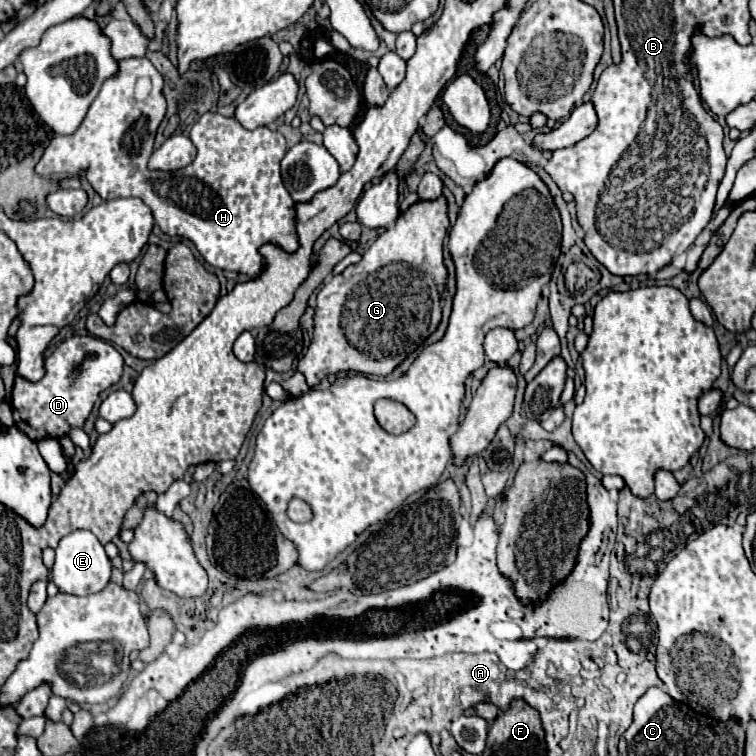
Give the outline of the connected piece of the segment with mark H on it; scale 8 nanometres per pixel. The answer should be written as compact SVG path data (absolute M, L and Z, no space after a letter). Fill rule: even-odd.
M122 59L118 77L104 81L98 97L90 105L88 115L74 135L60 135L50 141L42 159L36 165L36 173L40 177L62 177L62 175L84 175L92 189L102 199L116 197L140 197L150 209L156 225L170 237L190 239L200 255L218 269L228 269L236 273L244 273L248 277L258 275L262 267L262 259L258 257L258 247L262 243L278 243L286 251L298 249L296 231L294 231L294 201L280 177L280 161L286 153L286 139L278 131L270 131L266 127L258 127L254 131L244 129L234 117L222 117L214 113L202 115L194 123L189 138L196 145L198 155L194 163L180 169L180 177L172 177L166 171L150 171L148 159L154 151L156 129L166 115L166 99L162 93L164 79L154 69L154 65L144 59ZM146 77L150 81L150 89L146 95L136 95L138 81Z

